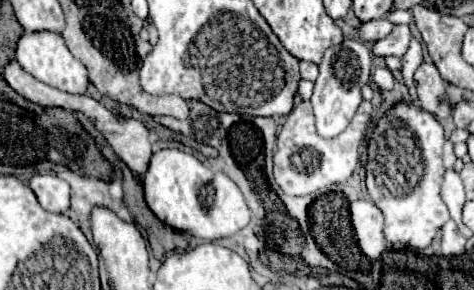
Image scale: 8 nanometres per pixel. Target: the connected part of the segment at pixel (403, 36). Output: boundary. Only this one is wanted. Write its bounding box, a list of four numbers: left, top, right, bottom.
[373,26,411,56]

